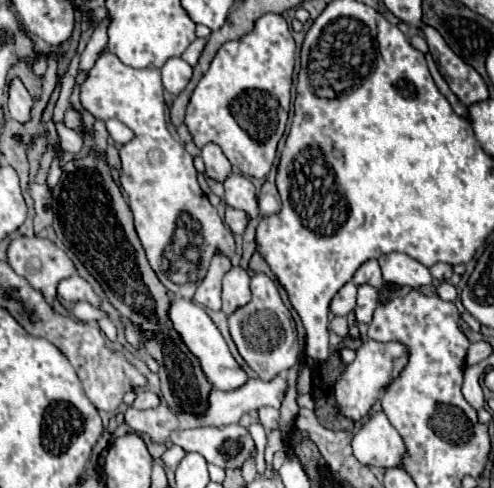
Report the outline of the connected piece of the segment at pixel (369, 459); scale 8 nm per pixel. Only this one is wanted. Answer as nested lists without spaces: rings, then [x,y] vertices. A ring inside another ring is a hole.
[[[378,411],[360,427],[352,441],[354,457],[364,465],[378,467],[396,467],[406,451],[402,437],[390,425],[388,417]]]

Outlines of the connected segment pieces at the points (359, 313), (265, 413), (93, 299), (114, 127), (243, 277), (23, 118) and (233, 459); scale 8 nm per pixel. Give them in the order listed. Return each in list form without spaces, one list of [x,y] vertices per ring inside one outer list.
[[[360,285],[358,287],[358,303],[356,303],[356,309],[354,309],[356,323],[370,323],[376,305],[378,305],[376,289],[370,287],[370,285]]]
[[[262,407],[262,409],[258,409],[258,413],[260,413],[260,423],[262,423],[268,431],[278,427],[278,411],[276,411],[276,409]]]
[[[72,275],[68,279],[64,279],[60,285],[58,285],[58,297],[60,299],[66,299],[70,303],[76,303],[76,301],[86,301],[94,307],[100,307],[102,305],[102,299],[94,293],[92,285],[88,281],[84,281],[80,275]]]
[[[108,119],[106,129],[108,129],[108,135],[114,139],[114,143],[118,143],[118,145],[124,145],[134,137],[134,133],[130,133],[130,129],[116,119]]]
[[[232,267],[222,285],[222,313],[230,317],[246,303],[250,303],[250,275],[242,267]]]
[[[14,81],[12,89],[10,89],[10,97],[8,97],[8,109],[10,115],[18,121],[18,123],[28,123],[30,121],[30,109],[32,109],[32,97],[28,95],[28,91],[24,89],[22,81]]]
[[[240,425],[180,429],[170,433],[170,441],[186,453],[200,453],[218,467],[242,467],[254,449],[248,429]]]

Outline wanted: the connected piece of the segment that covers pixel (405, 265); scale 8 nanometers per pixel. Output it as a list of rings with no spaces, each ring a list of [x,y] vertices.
[[[388,253],[378,259],[384,281],[396,283],[396,285],[408,285],[408,287],[422,287],[432,285],[430,269],[412,259],[406,253]]]

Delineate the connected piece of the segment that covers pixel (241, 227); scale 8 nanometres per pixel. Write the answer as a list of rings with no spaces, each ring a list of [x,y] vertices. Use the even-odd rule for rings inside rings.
[[[226,204],[224,222],[232,229],[232,233],[242,235],[246,231],[246,225],[248,225],[248,216],[244,211],[230,209],[230,205]]]

